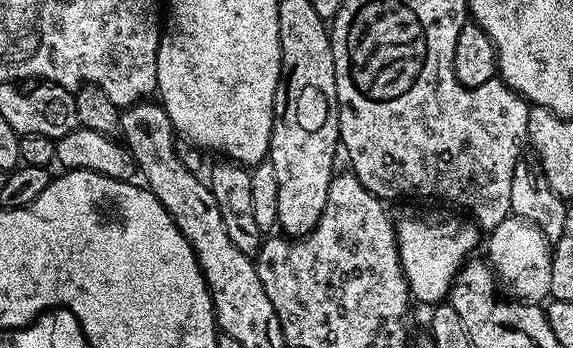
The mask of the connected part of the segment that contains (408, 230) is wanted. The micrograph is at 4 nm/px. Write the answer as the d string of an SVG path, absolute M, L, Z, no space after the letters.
M463 219L398 220L395 240L399 243L399 260L407 277L407 286L418 302L419 299L423 303L431 303L430 305L444 302L451 294L456 273L468 262L470 255L467 254L478 243L480 246L480 228L474 222Z

